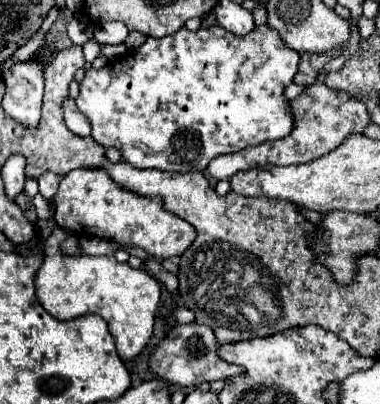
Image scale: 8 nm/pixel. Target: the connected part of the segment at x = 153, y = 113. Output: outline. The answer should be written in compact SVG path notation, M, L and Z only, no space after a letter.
M212 26L212 28L200 28L198 32L190 32L186 28L180 28L176 34L164 36L164 38L148 38L140 48L130 50L124 58L110 62L108 66L94 70L90 68L86 72L84 82L80 84L80 96L76 98L76 104L84 116L88 116L92 124L92 138L98 140L98 144L106 148L118 148L122 152L122 158L136 168L156 168L156 170L172 170L172 172L192 172L192 170L206 170L208 162L220 154L230 154L230 152L240 152L248 146L262 144L266 140L276 140L286 134L290 134L292 128L292 118L290 110L286 104L286 98L282 96L284 88L292 84L294 74L298 72L298 62L300 56L296 50L286 48L282 44L282 38L278 32L274 32L268 26L258 26L250 36L234 36L232 32L226 32L222 26Z

